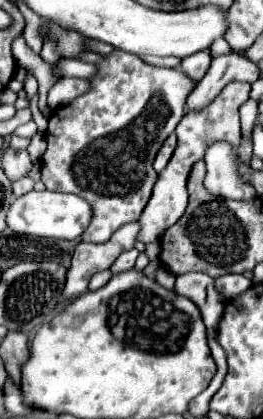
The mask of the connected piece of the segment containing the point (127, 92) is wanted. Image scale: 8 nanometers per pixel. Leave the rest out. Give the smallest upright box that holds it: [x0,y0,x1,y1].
[41,50,193,242]

